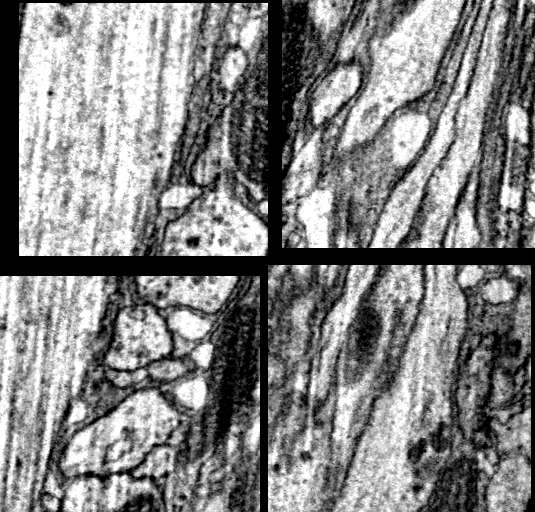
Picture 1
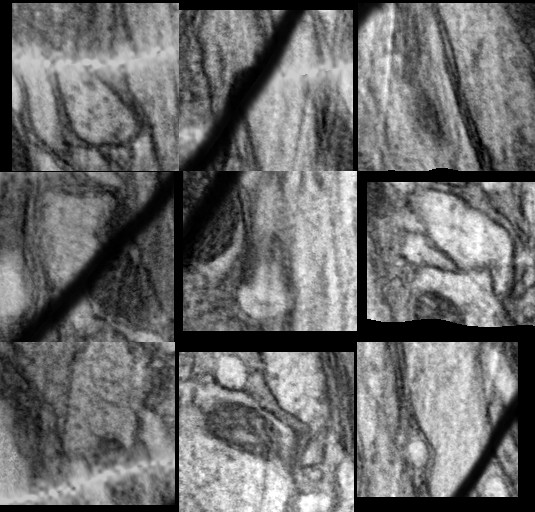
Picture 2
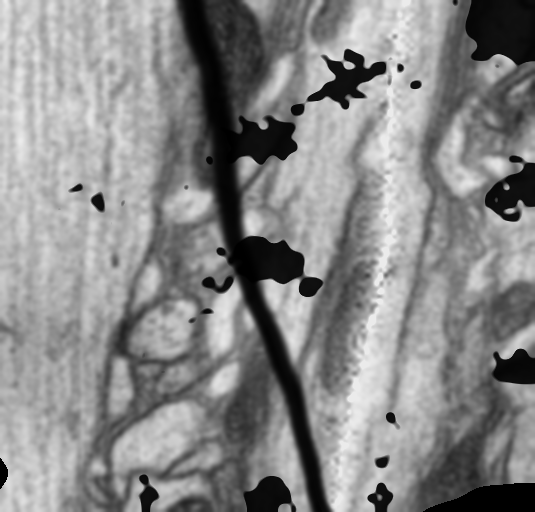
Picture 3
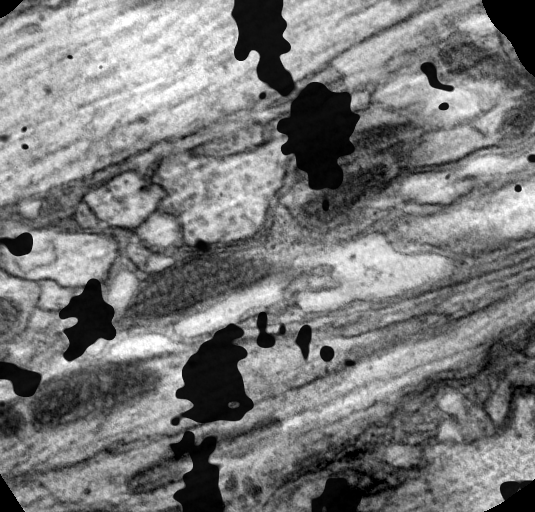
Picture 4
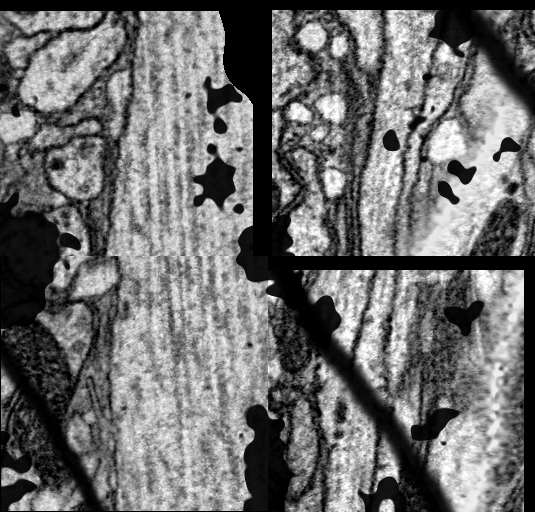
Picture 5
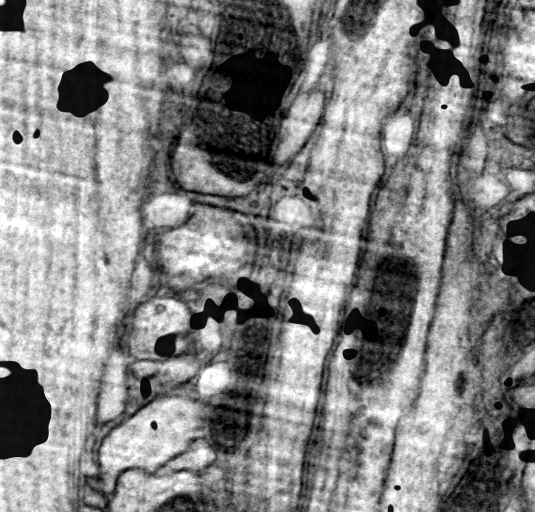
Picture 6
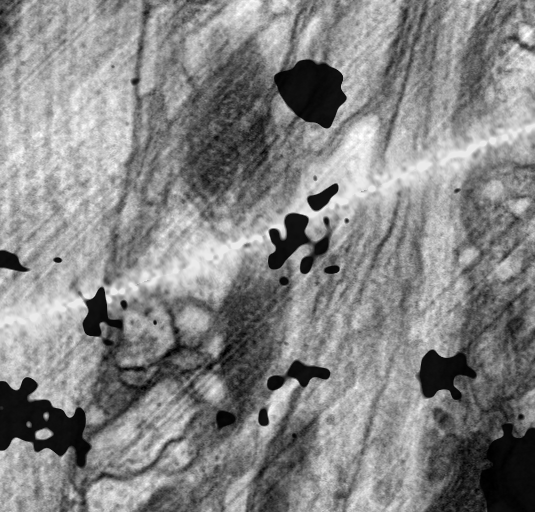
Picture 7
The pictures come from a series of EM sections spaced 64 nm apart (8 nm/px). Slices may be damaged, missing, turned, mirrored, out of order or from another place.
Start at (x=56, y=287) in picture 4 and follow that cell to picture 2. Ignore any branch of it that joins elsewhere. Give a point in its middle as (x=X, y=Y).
(x=418, y=249)

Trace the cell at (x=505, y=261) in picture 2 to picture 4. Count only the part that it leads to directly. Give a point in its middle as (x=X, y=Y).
(x=85, y=260)

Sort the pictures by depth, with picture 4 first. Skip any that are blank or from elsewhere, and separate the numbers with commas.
4, 7, 1, 5, 6, 3, 2

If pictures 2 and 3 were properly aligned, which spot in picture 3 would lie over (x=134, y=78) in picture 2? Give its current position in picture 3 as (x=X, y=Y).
(x=120, y=304)

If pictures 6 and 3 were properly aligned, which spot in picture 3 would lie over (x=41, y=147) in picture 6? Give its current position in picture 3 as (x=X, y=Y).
(x=49, y=149)

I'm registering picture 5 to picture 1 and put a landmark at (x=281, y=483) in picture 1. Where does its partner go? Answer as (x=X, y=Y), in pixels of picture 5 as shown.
(x=421, y=338)

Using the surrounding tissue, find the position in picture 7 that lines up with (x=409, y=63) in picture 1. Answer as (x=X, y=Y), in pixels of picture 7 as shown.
(x=356, y=74)

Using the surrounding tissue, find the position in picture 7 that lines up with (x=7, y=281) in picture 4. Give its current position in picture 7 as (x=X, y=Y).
(x=143, y=479)

